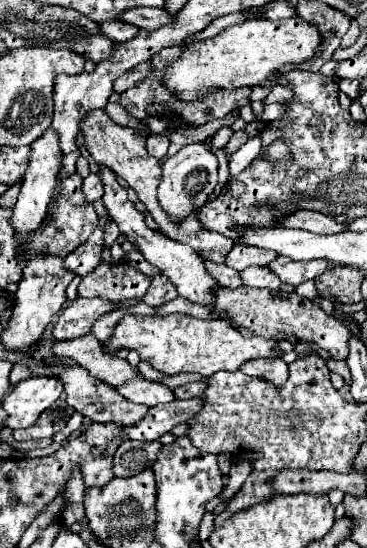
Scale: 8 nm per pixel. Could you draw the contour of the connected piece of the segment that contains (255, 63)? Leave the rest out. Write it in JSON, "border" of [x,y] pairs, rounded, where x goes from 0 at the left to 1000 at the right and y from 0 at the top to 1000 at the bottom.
{"border":[[[820,31],[760,38],[673,35],[657,46],[613,53],[591,68],[504,82],[499,104],[455,122],[444,151],[455,162],[482,166],[499,184],[548,177],[575,162],[717,155],[728,144],[760,133],[766,119],[842,111],[875,78],[880,64],[869,60],[869,53],[858,53],[858,46],[826,38]]]}

